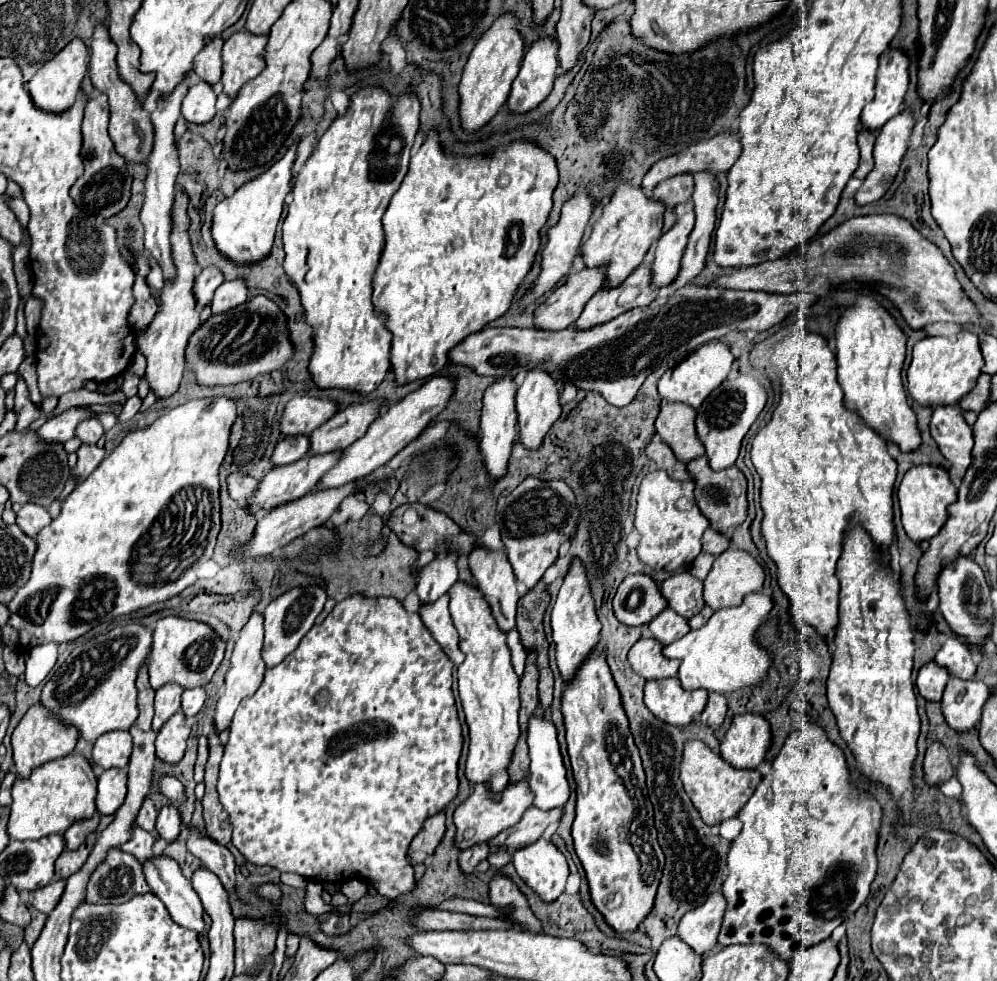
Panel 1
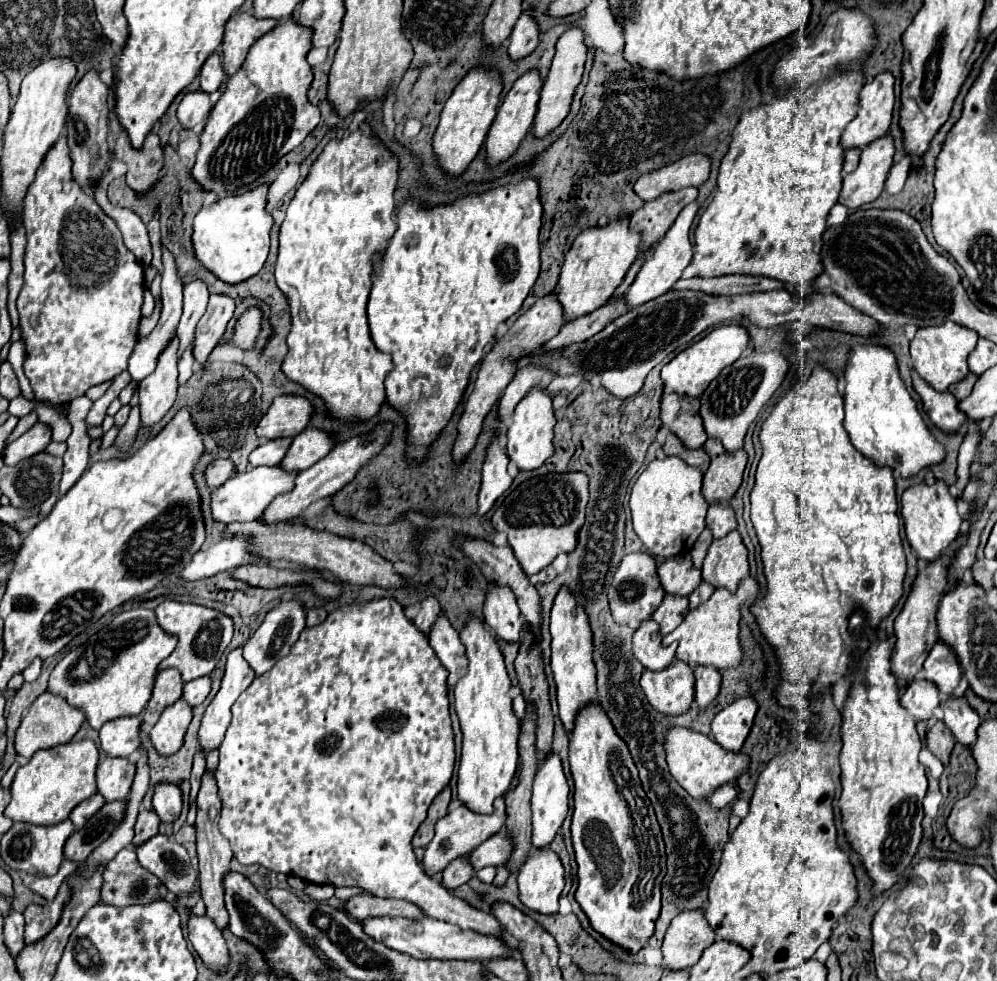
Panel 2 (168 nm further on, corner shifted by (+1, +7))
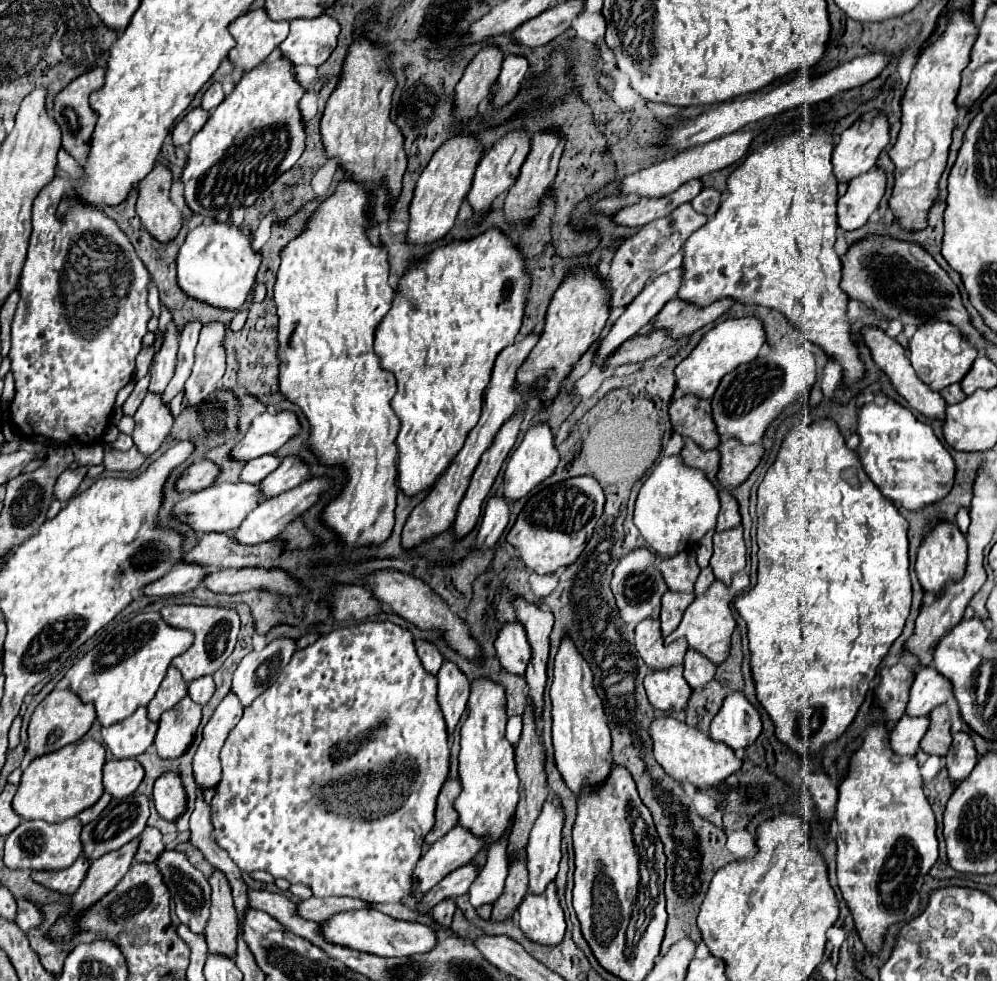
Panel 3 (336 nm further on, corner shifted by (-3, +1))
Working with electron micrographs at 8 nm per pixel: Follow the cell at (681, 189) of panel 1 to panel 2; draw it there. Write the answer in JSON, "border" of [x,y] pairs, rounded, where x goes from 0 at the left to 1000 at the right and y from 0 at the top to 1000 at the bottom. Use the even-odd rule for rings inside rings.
{"border":[[[683,192],[681,196],[665,196],[661,204],[651,204],[649,208],[645,208],[633,222],[635,234],[641,234],[647,247],[643,255],[657,249],[677,226],[685,210],[695,206],[699,198],[699,192]]]}

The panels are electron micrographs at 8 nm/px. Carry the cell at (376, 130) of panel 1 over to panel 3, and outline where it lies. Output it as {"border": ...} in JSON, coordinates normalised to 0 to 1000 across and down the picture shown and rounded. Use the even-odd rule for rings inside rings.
{"border":[[[354,183],[342,186],[336,198],[312,220],[306,236],[284,253],[276,287],[280,322],[280,400],[308,424],[310,446],[306,455],[318,465],[320,473],[344,475],[348,481],[342,504],[322,520],[322,532],[350,559],[384,555],[392,546],[398,508],[396,446],[400,440],[400,426],[392,418],[392,406],[398,400],[398,391],[396,383],[382,375],[380,363],[374,357],[376,336],[394,308],[394,294],[388,290],[388,257],[370,247],[368,206],[370,202],[364,196],[364,190]]]}

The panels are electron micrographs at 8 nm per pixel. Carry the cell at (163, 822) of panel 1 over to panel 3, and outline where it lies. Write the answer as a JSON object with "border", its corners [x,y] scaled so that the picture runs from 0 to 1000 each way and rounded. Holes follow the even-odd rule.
{"border":[[[168,787],[157,793],[155,803],[153,803],[153,820],[155,820],[157,828],[165,836],[172,836],[172,838],[176,838],[186,828],[188,809],[186,809],[184,799],[178,789]]]}

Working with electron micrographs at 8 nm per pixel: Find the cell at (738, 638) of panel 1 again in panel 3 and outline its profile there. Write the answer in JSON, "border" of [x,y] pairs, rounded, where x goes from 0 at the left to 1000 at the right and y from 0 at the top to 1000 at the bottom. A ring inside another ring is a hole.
{"border":[[[737,585],[737,589],[733,591],[733,597],[727,597],[725,593],[717,591],[715,597],[699,608],[693,618],[685,624],[685,630],[679,638],[679,642],[675,642],[667,654],[673,656],[675,652],[687,648],[689,654],[691,654],[691,661],[703,665],[705,669],[709,669],[713,675],[717,677],[723,677],[727,671],[729,671],[729,665],[731,665],[731,656],[733,656],[733,644],[737,642],[737,632],[733,628],[733,614],[739,606],[743,606],[747,599],[751,597],[751,587],[749,585]]]}

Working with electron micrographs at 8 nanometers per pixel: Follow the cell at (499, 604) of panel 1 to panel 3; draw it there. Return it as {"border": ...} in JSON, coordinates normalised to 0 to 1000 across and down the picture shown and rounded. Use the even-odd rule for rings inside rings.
{"border":[[[507,636],[501,644],[501,650],[496,652],[496,661],[503,679],[509,685],[527,687],[527,681],[533,673],[533,659],[523,636]]]}

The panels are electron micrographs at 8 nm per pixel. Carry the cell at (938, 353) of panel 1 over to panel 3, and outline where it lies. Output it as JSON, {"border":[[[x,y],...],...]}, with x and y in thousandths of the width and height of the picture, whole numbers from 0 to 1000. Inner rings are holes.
{"border":[[[934,328],[930,332],[920,332],[920,338],[916,340],[914,349],[912,349],[912,357],[914,357],[914,373],[918,375],[918,381],[924,389],[928,389],[934,398],[942,400],[946,396],[950,396],[956,389],[962,389],[972,375],[976,373],[978,365],[982,363],[982,357],[978,357],[974,353],[974,349],[970,349],[970,345],[966,345],[964,349],[964,359],[962,361],[954,361],[946,355],[946,345],[948,340],[956,338],[958,334],[952,328]]]}

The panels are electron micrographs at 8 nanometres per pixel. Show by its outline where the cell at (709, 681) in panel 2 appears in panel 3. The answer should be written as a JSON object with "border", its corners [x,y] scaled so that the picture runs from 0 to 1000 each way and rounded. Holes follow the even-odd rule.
{"border":[[[689,663],[685,681],[685,689],[693,701],[705,701],[717,687],[717,677],[697,663]]]}

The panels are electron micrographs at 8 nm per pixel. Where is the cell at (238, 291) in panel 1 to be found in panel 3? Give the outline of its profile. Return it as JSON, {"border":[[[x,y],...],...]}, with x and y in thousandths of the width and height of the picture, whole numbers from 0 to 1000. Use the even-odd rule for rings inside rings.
{"border":[[[214,328],[204,332],[198,361],[196,361],[196,373],[194,381],[186,389],[186,412],[188,414],[200,414],[204,412],[216,398],[222,396],[222,385],[226,381],[226,357],[224,357],[224,330]]]}

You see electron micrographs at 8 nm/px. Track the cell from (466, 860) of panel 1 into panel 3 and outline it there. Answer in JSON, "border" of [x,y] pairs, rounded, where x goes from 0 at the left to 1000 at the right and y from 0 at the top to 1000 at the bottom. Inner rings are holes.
{"border":[[[446,917],[446,919],[440,919],[440,922],[434,926],[432,938],[448,948],[448,946],[452,944],[454,932],[456,932],[456,919],[454,919],[454,917]]]}

